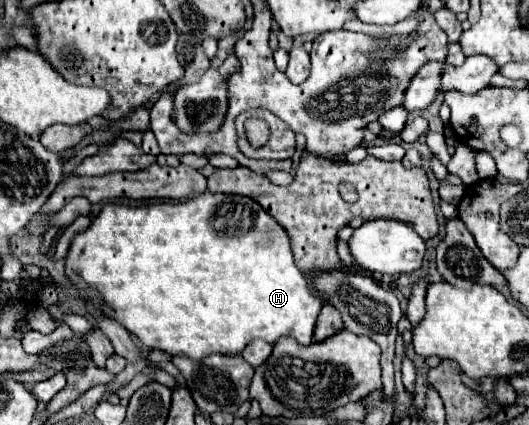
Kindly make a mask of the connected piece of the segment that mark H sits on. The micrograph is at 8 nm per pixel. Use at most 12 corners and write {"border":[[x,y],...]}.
{"border":[[255,200],[105,204],[65,276],[147,348],[313,342]]}

